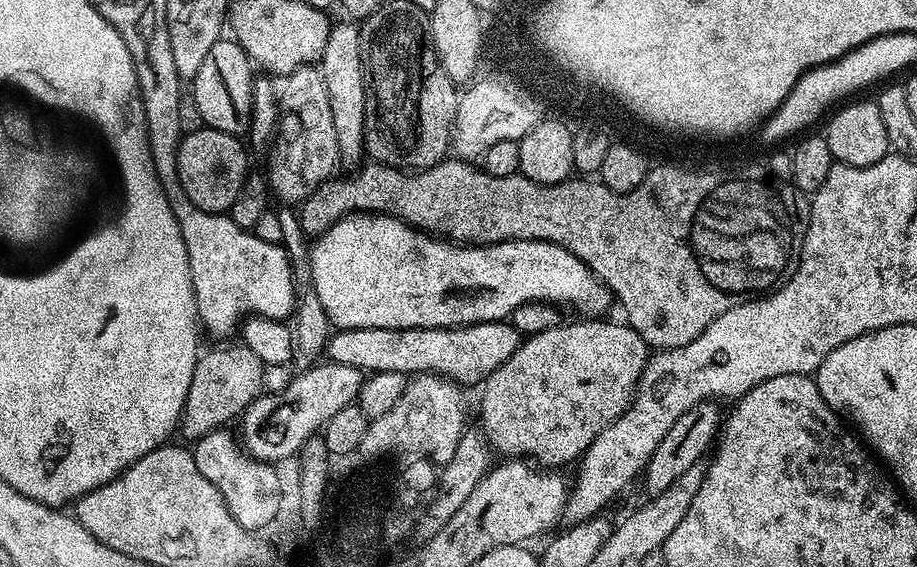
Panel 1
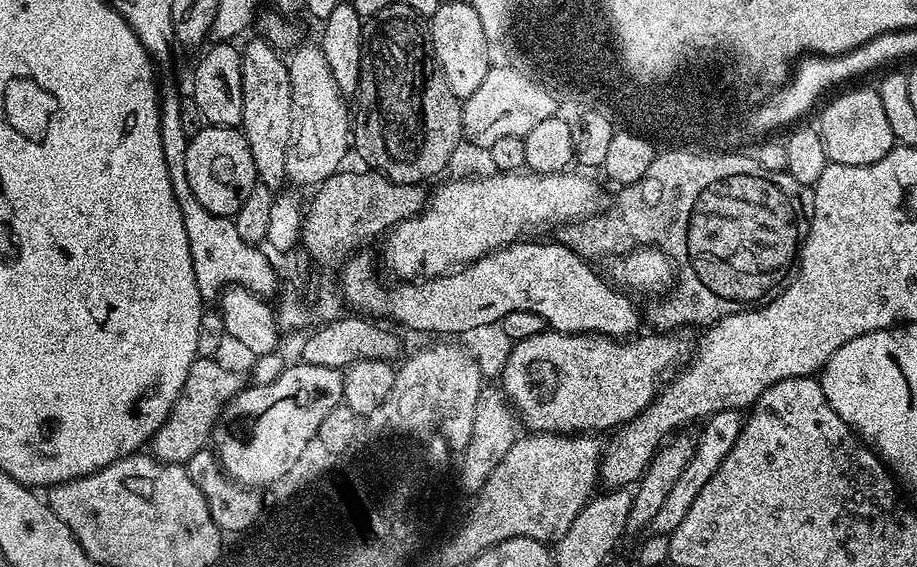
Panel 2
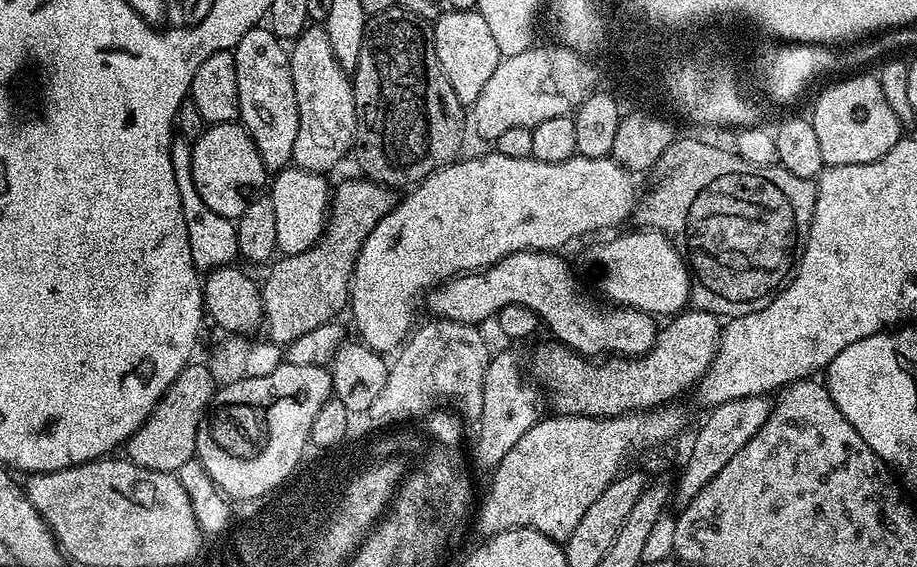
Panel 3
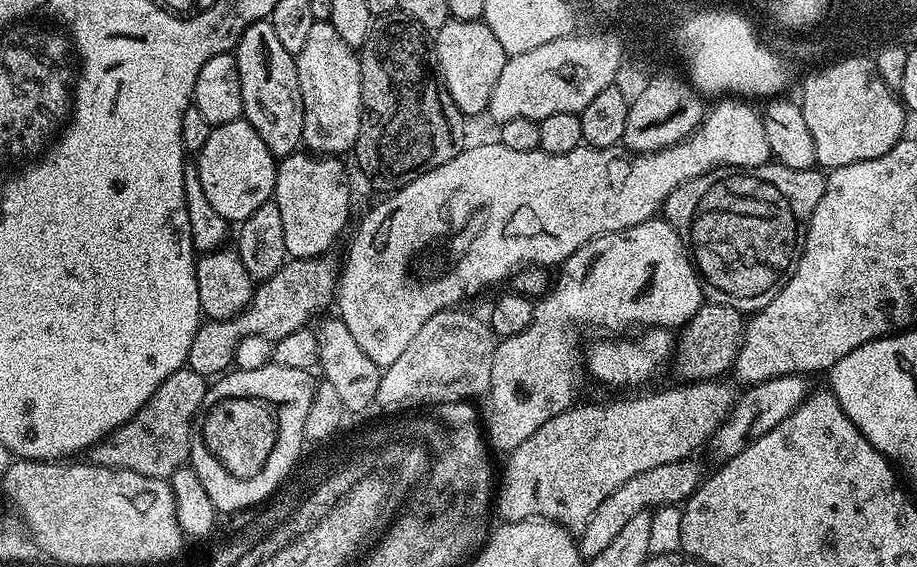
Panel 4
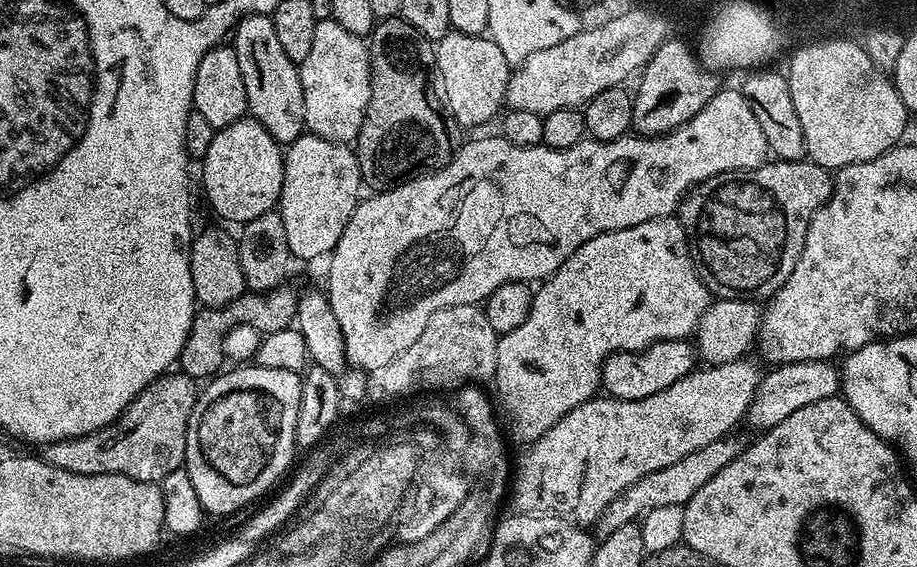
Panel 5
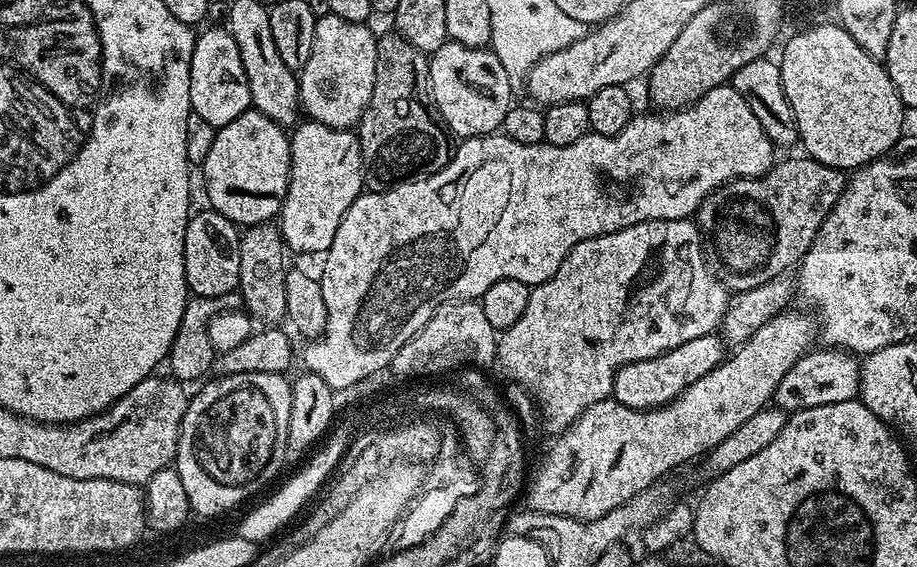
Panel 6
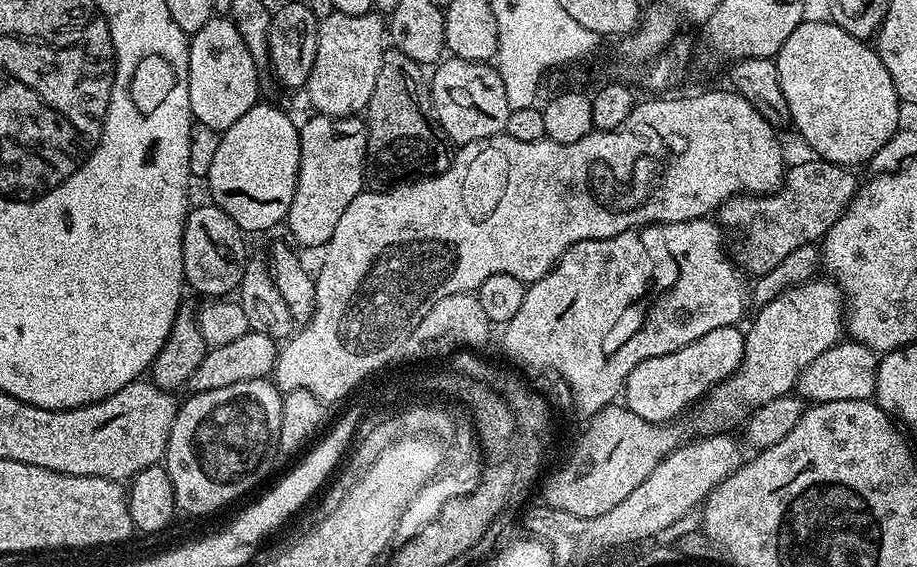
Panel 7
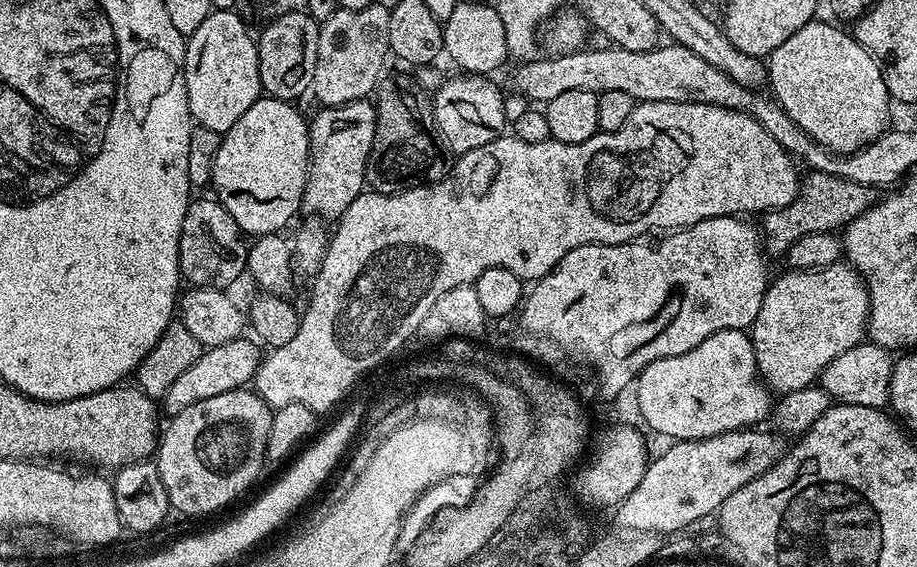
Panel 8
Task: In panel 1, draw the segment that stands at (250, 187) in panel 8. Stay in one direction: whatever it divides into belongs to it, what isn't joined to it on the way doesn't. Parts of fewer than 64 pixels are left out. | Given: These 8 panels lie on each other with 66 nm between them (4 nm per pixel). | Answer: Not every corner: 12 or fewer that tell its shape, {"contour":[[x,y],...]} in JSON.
{"contour":[[187,133],[178,178],[190,202],[227,213],[250,175],[245,141]]}

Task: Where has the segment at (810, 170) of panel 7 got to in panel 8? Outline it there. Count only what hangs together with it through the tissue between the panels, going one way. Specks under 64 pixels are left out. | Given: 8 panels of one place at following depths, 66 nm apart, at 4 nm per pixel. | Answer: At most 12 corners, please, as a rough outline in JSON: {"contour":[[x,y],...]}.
{"contour":[[809,171],[790,206],[763,217],[769,253],[843,229],[877,189]]}

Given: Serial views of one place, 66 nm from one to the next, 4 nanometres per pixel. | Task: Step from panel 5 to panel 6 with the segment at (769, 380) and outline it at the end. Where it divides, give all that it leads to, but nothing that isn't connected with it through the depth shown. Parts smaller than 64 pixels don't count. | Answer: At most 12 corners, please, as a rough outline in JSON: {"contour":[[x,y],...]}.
{"contour":[[805,352],[776,387],[791,414],[859,397],[861,361]]}

